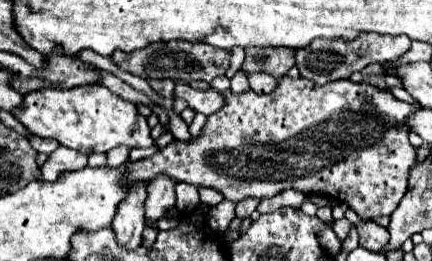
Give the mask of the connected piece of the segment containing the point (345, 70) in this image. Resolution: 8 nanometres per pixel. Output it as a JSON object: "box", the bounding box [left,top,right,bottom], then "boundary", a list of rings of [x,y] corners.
{"box":[297,33,411,85],"boundary":[[[361,33],[353,41],[313,41],[313,45],[307,45],[305,49],[297,51],[297,67],[301,71],[301,77],[325,85],[327,81],[349,77],[353,71],[361,71],[369,63],[395,61],[401,55],[405,55],[409,47],[411,47],[411,39],[405,35],[389,37],[377,33]]]}

